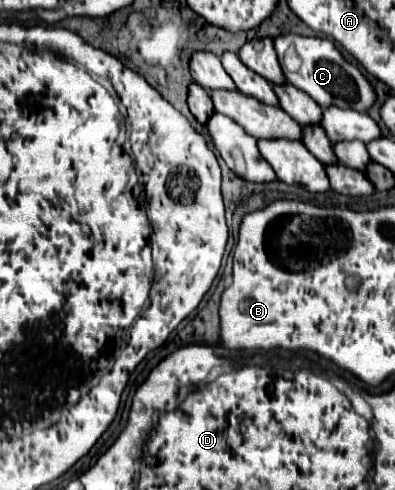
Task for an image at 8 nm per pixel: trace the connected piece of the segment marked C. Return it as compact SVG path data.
M278 35L274 39L274 49L278 55L278 61L282 61L288 47L294 47L296 53L302 59L302 65L298 71L284 71L286 81L294 87L306 91L320 107L338 105L338 107L350 107L356 111L366 111L374 103L374 91L366 77L358 71L358 67L344 61L340 51L334 47L332 41L320 39L320 37L304 37L304 35Z

